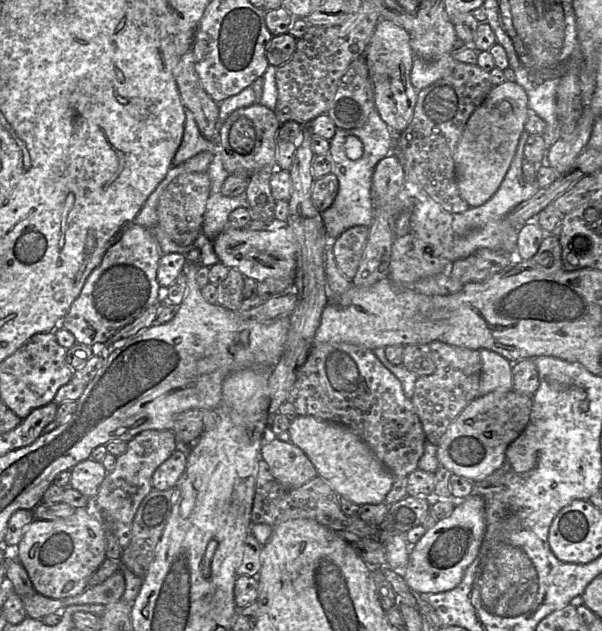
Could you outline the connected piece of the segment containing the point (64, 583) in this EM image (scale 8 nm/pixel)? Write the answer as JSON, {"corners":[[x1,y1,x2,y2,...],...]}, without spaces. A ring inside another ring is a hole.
{"corners":[[76,508,74,514,66,519,34,519,18,545,18,561,27,571,37,593,55,600,75,597,88,587,91,576,105,562,104,523,92,514,92,509,86,508]]}

